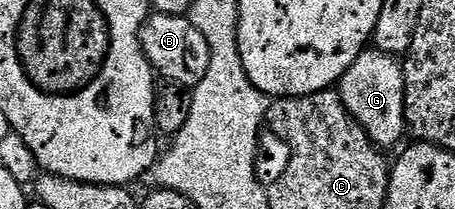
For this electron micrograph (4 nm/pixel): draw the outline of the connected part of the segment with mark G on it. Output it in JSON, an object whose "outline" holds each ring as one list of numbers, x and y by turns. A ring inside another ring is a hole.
{"outline":[[364,51,345,71,337,86,337,97,351,120,369,135,371,144,387,151,405,137,403,123,403,67,392,54]]}

